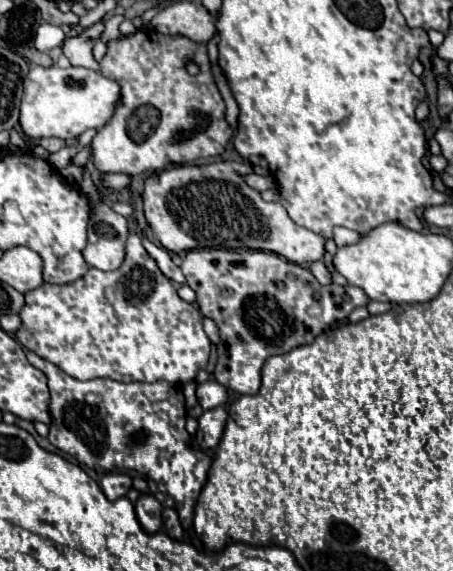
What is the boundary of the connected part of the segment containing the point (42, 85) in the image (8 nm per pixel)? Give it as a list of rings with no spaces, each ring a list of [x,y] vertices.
[[[32,67],[24,79],[24,95],[20,105],[20,127],[22,135],[28,139],[74,139],[86,129],[98,129],[110,121],[120,89],[116,81],[106,79],[98,71],[86,67],[68,67],[60,71],[42,71],[42,67]]]

